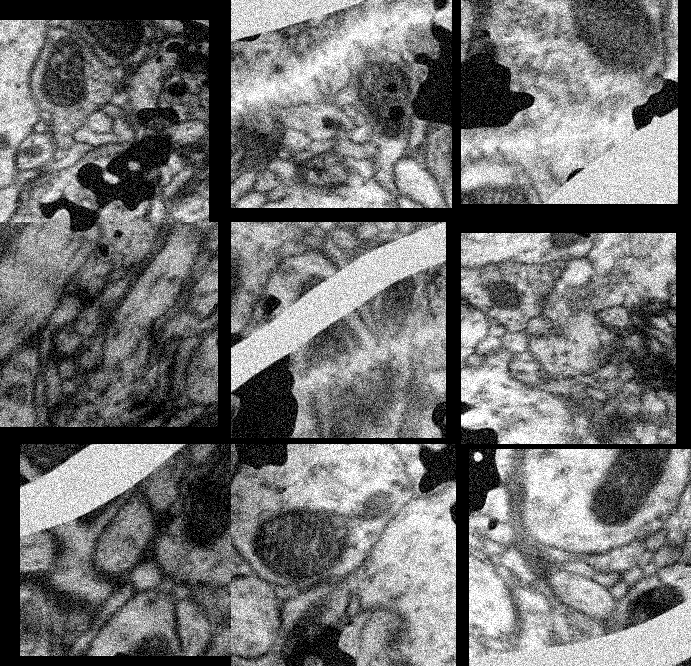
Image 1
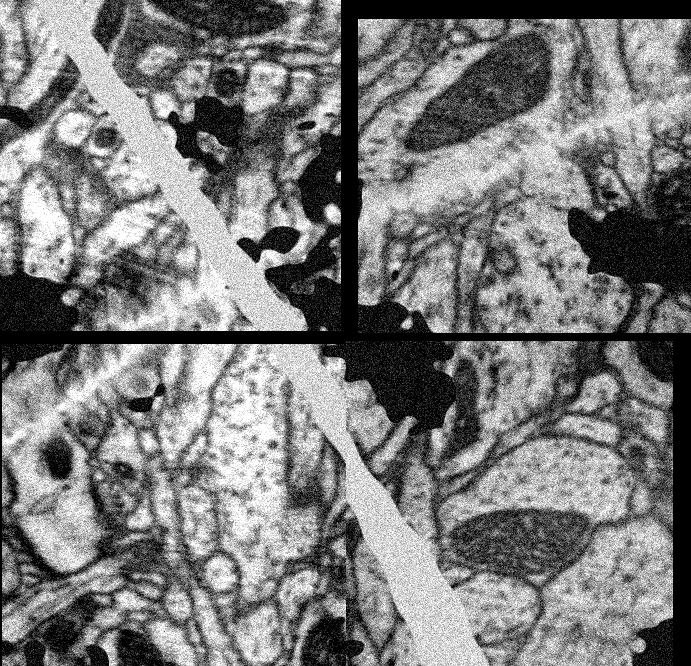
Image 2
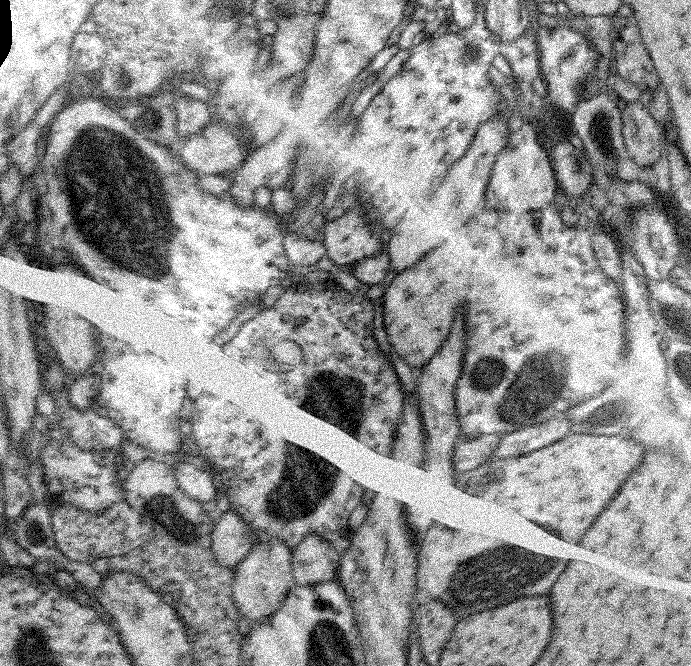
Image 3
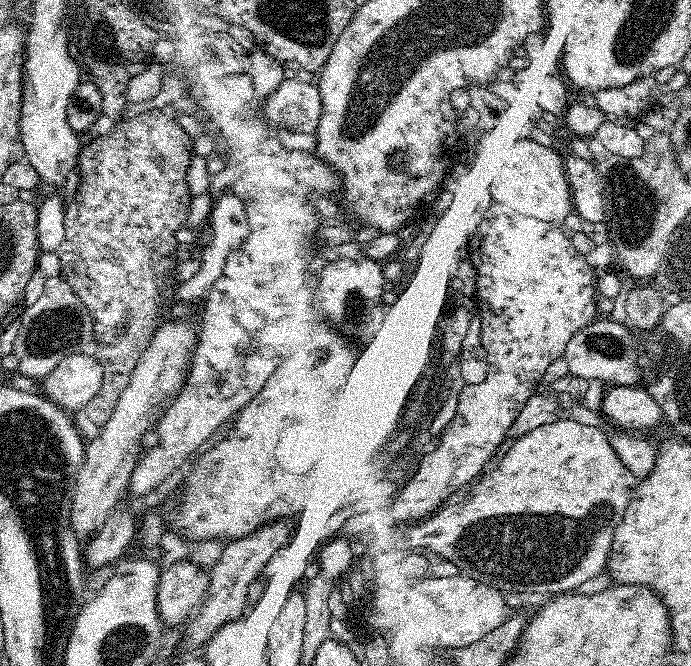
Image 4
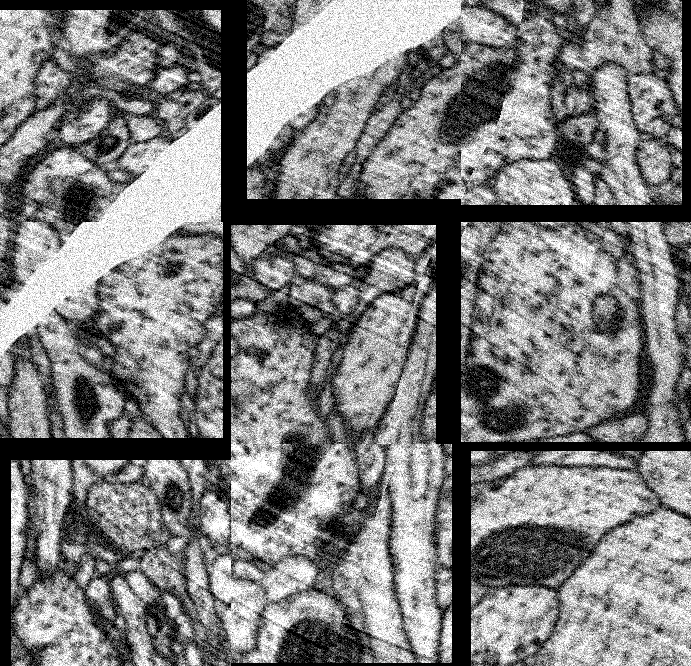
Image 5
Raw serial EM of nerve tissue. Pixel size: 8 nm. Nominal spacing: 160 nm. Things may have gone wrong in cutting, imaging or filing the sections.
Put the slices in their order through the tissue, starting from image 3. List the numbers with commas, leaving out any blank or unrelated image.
3, 5, 2, 4, 1

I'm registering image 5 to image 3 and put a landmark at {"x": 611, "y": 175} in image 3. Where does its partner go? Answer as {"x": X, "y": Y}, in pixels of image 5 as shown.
{"x": 629, "y": 196}

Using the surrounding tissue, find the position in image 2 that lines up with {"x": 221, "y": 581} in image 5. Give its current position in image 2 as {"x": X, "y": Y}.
{"x": 215, "y": 560}

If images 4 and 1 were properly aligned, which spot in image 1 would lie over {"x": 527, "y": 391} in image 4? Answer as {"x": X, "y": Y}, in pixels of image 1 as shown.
{"x": 273, "y": 173}

